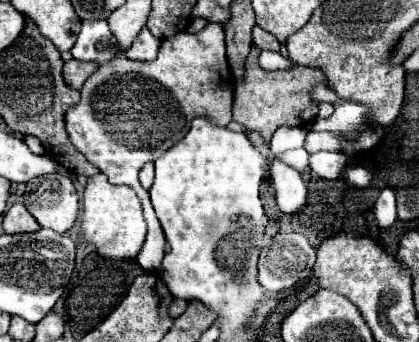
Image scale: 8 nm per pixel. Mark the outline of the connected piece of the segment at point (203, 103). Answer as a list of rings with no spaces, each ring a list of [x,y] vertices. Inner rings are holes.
[[[209,23],[199,33],[183,31],[179,35],[173,35],[171,39],[163,39],[159,47],[159,55],[153,61],[131,61],[127,57],[115,57],[111,59],[111,63],[101,65],[95,71],[95,75],[91,75],[91,79],[87,79],[87,83],[83,85],[81,101],[75,107],[71,107],[65,115],[67,133],[71,143],[77,147],[77,151],[83,153],[87,161],[93,163],[99,171],[103,171],[111,183],[129,185],[135,189],[145,211],[145,221],[149,225],[145,245],[137,255],[137,261],[145,271],[159,271],[165,255],[163,253],[165,235],[151,207],[149,191],[143,189],[137,179],[137,173],[147,161],[155,161],[169,147],[181,141],[187,135],[191,121],[195,117],[203,115],[219,125],[229,125],[231,105],[233,105],[233,85],[235,85],[235,79],[227,65],[223,25]]]

